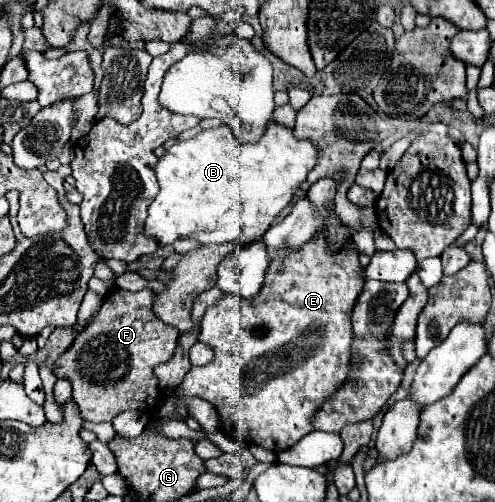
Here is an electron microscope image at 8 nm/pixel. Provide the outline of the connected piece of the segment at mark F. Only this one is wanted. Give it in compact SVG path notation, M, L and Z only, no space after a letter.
M113 289L105 297L95 321L59 357L55 375L71 379L73 399L85 421L111 421L117 413L127 409L155 415L155 409L161 403L155 367L173 359L179 331L175 327L165 327L153 313L153 297L155 291L151 289L139 293Z

